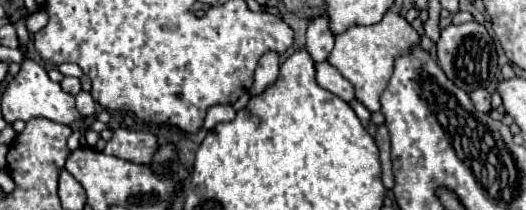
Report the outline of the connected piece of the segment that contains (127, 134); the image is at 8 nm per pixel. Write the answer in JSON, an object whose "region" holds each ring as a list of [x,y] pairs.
{"region":[[[119,128],[105,146],[105,154],[127,158],[135,164],[151,164],[151,156],[157,150],[157,138],[149,132],[133,132]]]}

